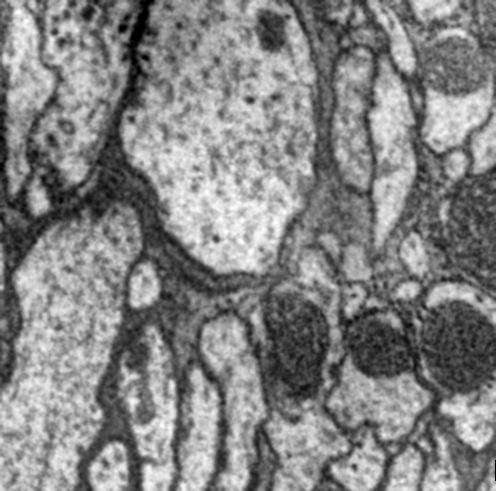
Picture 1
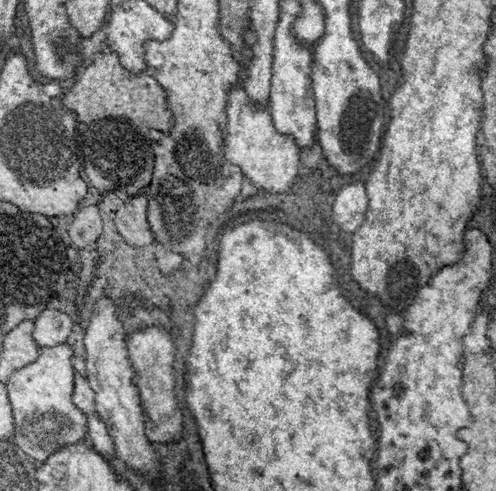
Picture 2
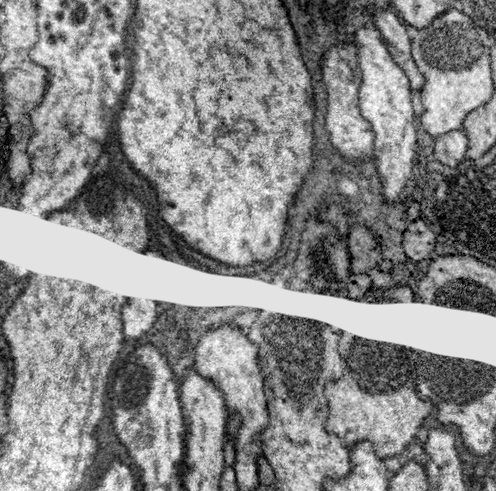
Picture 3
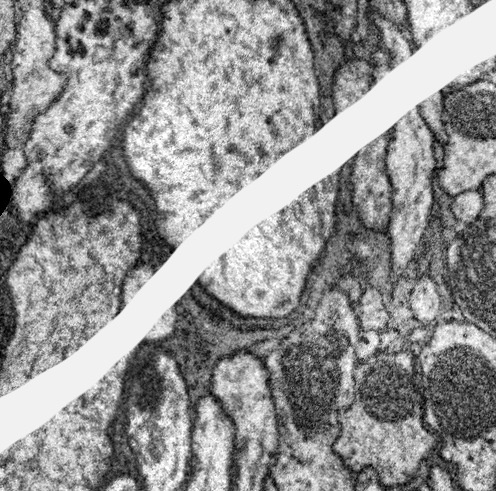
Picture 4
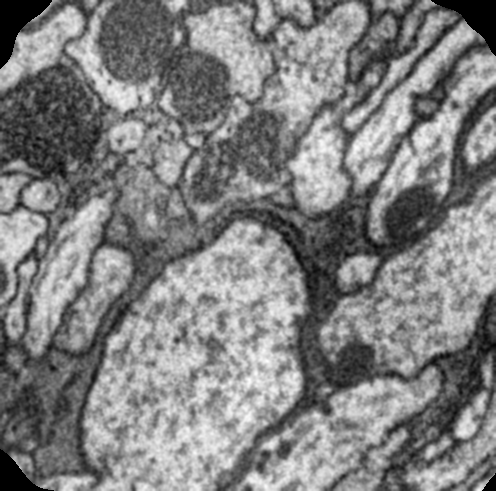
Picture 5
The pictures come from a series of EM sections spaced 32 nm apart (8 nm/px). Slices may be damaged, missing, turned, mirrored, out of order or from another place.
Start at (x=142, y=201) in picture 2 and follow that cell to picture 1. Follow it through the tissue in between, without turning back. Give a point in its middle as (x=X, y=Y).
(x=356, y=266)

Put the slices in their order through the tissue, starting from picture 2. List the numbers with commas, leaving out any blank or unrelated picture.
2, 5, 3, 4, 1

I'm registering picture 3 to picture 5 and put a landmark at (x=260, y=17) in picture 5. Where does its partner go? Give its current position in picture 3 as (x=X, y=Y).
(x=369, y=453)

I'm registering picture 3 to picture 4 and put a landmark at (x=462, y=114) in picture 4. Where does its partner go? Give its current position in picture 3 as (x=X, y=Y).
(x=431, y=50)

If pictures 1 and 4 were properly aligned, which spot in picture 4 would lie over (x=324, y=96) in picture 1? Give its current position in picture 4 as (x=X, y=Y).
(x=324, y=110)

